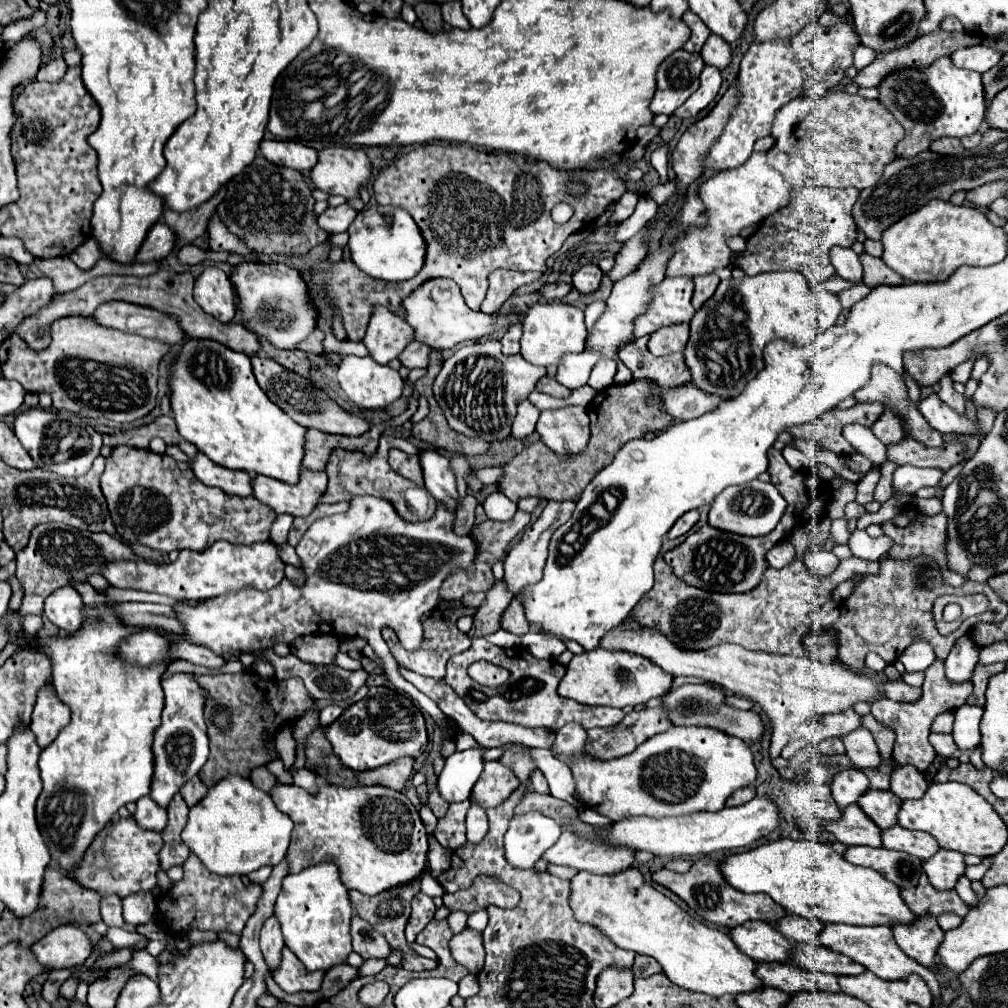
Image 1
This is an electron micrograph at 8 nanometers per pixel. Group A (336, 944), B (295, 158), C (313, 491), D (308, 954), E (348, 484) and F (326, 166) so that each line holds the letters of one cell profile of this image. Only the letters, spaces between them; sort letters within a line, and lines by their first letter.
A D
B
C
E
F

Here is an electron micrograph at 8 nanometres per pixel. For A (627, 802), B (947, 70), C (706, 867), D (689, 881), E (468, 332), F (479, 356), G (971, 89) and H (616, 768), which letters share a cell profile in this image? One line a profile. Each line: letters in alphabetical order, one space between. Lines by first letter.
A H
B G
C D
E
F

